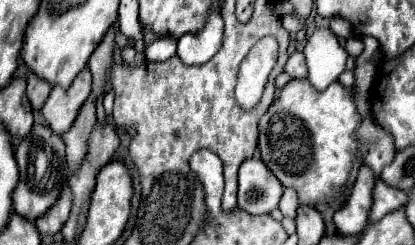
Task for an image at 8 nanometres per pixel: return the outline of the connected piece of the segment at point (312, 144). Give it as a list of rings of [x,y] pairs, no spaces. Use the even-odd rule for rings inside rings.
[[[290,80],[274,98],[268,112],[258,120],[260,158],[268,166],[268,170],[282,182],[282,186],[292,186],[298,192],[300,204],[304,206],[328,204],[344,192],[344,186],[348,182],[352,162],[356,160],[358,142],[354,138],[354,132],[358,128],[360,116],[354,106],[352,92],[340,86],[340,82],[330,84],[324,92],[316,92],[308,80]]]

